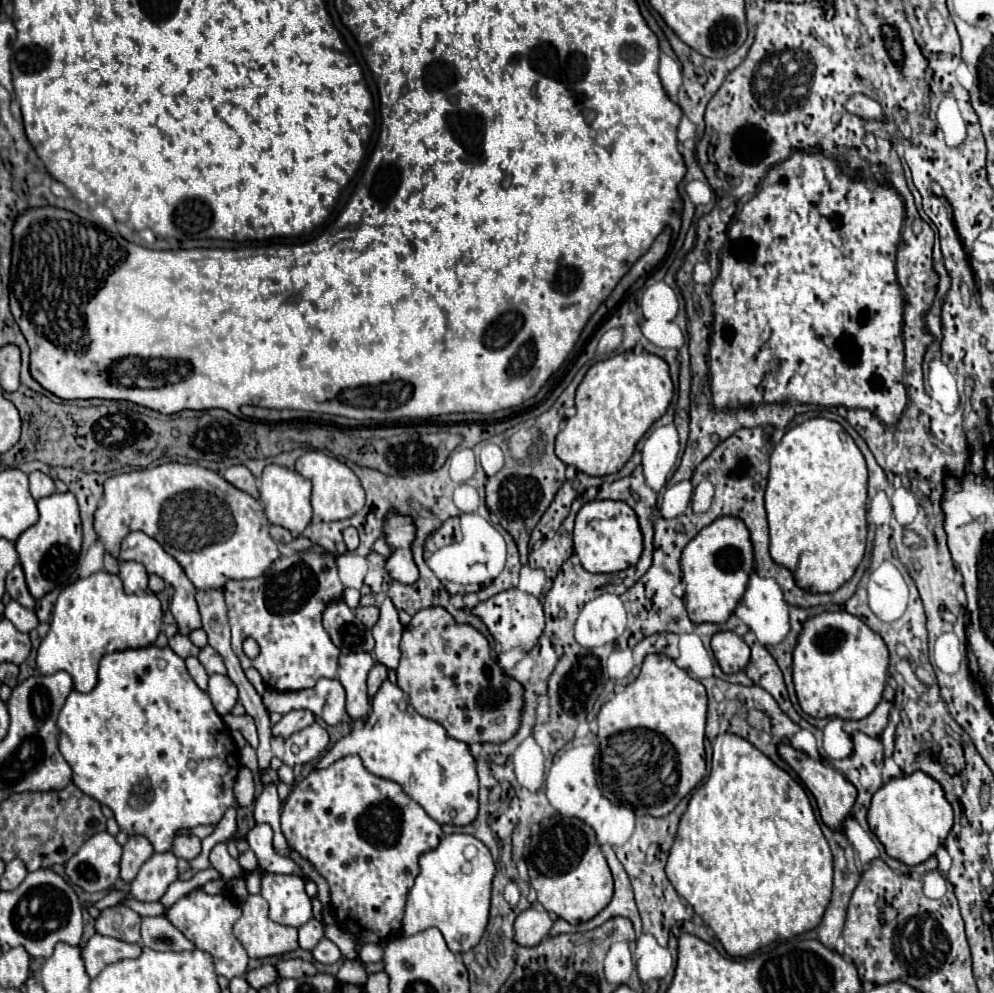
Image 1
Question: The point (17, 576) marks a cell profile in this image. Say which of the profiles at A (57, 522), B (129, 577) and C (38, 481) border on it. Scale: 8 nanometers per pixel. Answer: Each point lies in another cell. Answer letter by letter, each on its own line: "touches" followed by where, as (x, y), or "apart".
A: touches (26, 582)
B: apart
C: apart

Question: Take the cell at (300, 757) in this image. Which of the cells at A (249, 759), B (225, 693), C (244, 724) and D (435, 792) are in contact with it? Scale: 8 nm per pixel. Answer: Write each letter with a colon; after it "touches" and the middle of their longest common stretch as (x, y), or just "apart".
A: apart
B: apart
C: apart
D: touches (322, 754)

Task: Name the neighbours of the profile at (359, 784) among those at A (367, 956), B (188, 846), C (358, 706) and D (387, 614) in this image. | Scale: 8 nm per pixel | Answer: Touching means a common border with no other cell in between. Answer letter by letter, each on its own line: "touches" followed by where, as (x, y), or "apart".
A: touches (370, 942)
B: apart
C: apart
D: apart

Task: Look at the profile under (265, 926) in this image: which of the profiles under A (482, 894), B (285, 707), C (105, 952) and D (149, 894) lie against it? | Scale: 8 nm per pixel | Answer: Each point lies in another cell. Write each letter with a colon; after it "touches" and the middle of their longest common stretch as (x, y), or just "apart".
A: apart
B: apart
C: apart
D: apart

